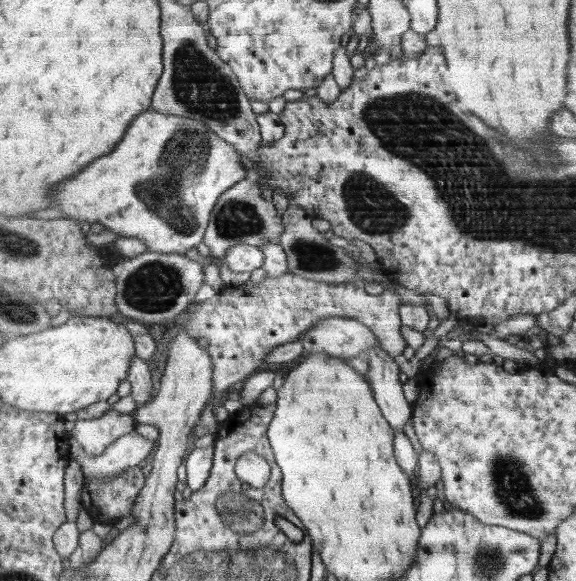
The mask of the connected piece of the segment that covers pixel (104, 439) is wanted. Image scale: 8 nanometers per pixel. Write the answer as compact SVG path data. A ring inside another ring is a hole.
M111 408L101 417L76 420L70 435L87 455L98 456L119 438L134 431L137 424L133 414L121 414Z

